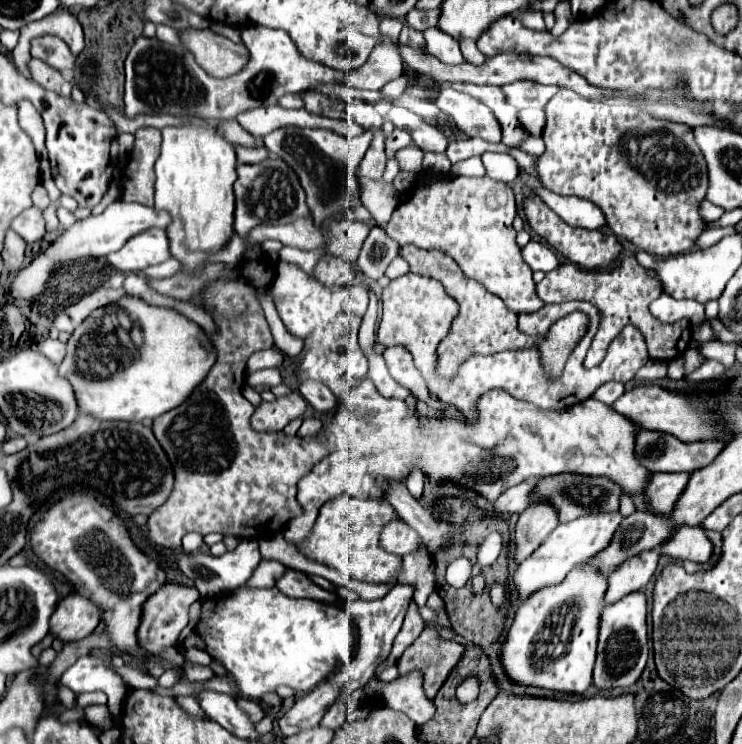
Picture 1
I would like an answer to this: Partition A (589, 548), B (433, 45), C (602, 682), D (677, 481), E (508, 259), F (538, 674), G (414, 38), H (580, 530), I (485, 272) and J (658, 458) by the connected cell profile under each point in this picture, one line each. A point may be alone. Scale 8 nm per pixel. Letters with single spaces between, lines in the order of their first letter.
A H
B
C
D
E I
F
G
J

